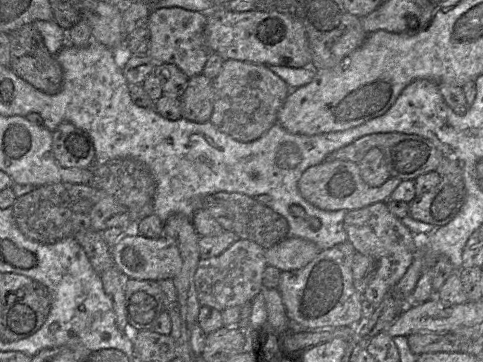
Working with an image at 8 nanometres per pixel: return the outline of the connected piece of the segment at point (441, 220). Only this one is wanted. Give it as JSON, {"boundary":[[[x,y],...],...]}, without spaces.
{"boundary":[[[447,174],[441,176],[440,182],[431,190],[408,203],[408,215],[421,222],[443,226],[457,215],[465,199],[462,174]]]}

